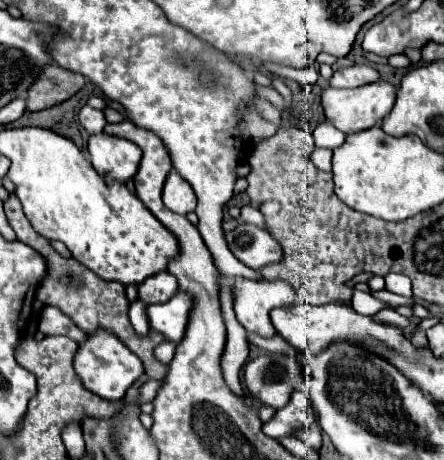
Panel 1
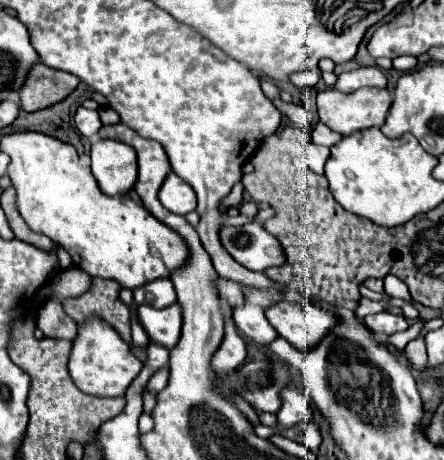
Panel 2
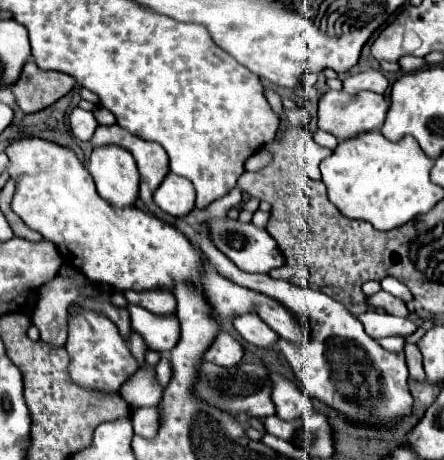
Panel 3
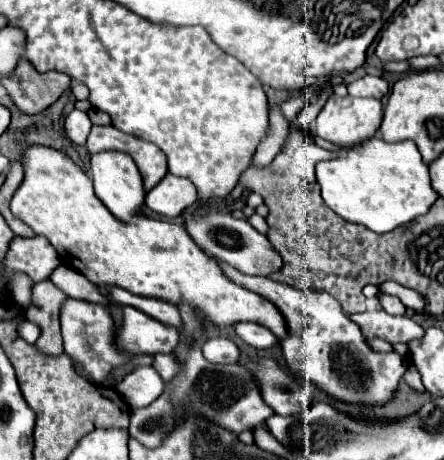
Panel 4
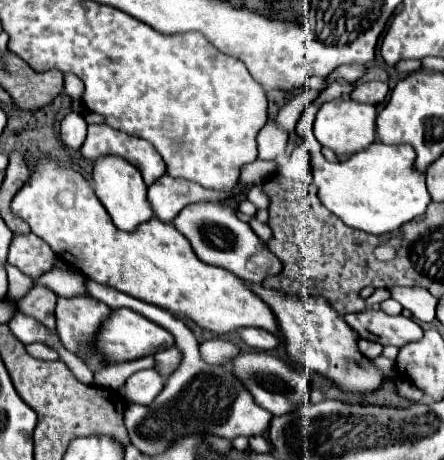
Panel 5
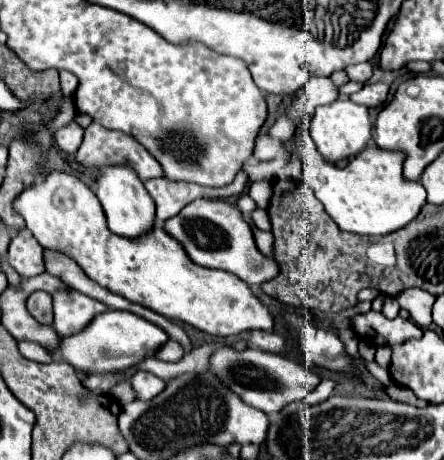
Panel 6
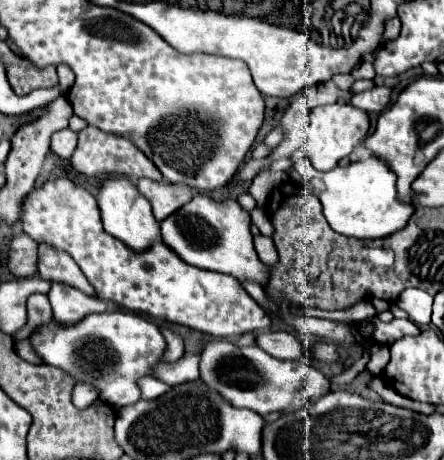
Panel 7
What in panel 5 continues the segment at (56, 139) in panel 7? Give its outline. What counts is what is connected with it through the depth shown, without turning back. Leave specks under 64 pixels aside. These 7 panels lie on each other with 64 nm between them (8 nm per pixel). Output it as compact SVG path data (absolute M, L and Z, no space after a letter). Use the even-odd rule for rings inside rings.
M70 112L62 120L62 126L60 126L60 140L62 140L62 144L72 148L72 150L78 150L82 146L84 138L86 138L86 122L84 122L82 114Z

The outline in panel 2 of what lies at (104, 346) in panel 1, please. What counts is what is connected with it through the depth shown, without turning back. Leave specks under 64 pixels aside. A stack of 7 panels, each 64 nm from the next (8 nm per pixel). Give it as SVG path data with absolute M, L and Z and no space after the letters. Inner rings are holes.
M90 316L82 324L78 324L78 334L72 340L68 370L74 384L86 394L124 396L126 388L142 370L142 362L132 354L130 346L118 336L118 332L108 322L98 316Z

